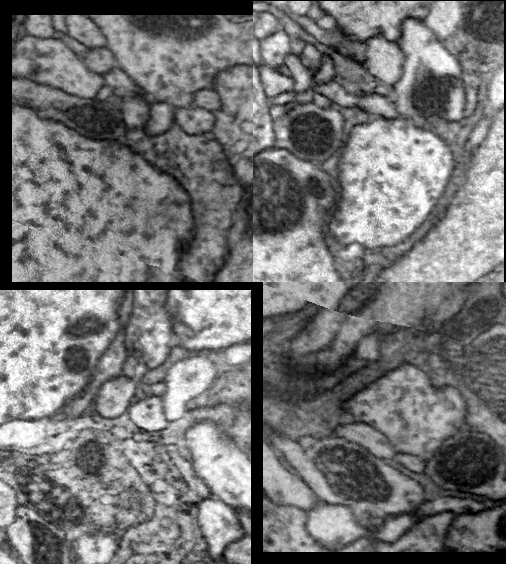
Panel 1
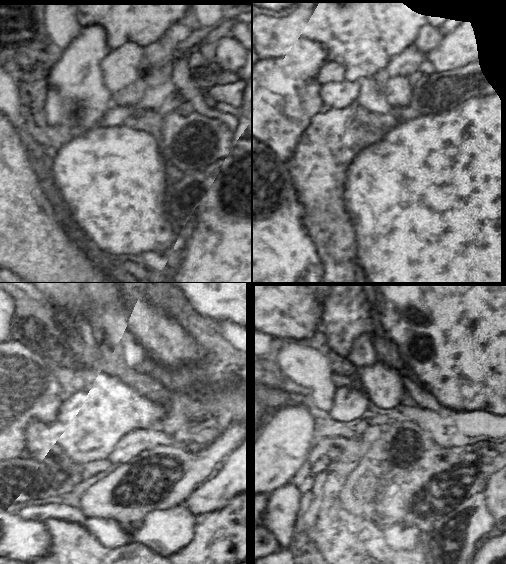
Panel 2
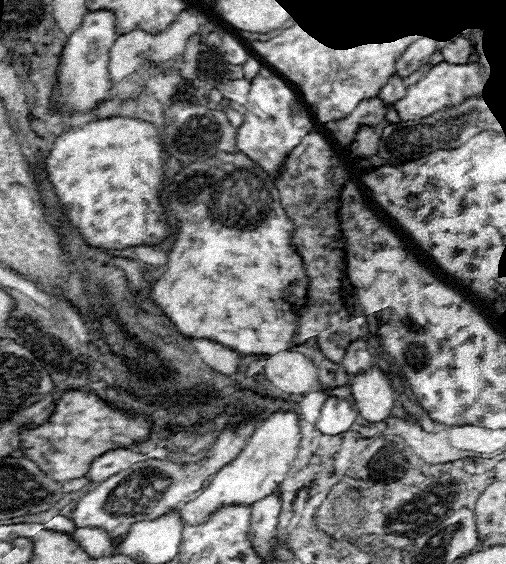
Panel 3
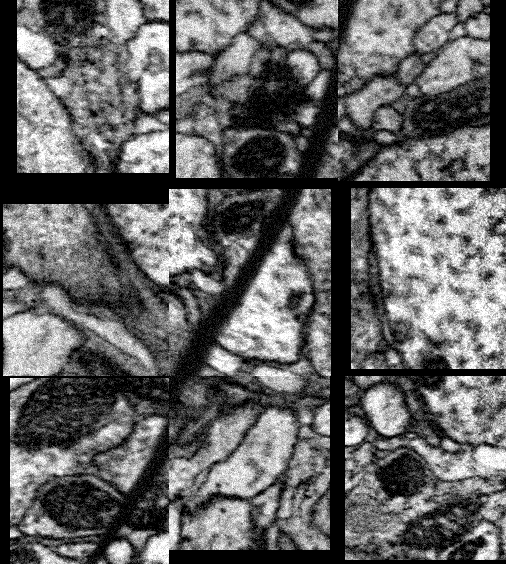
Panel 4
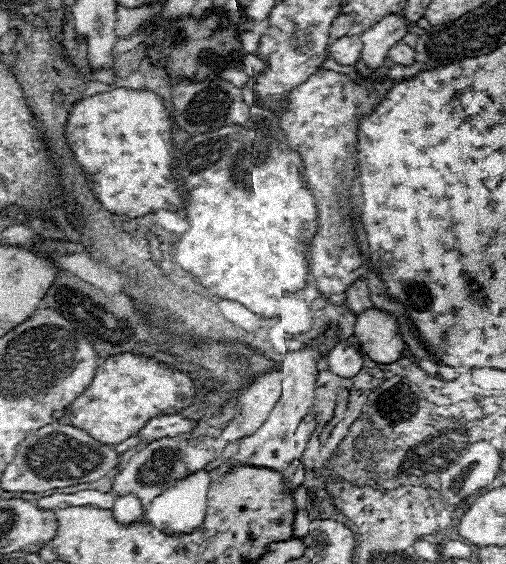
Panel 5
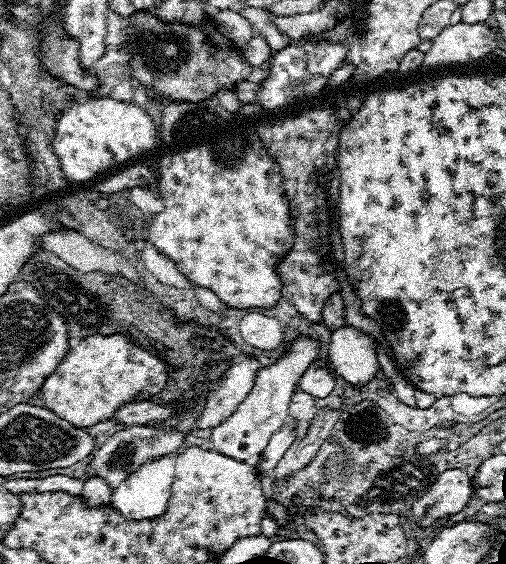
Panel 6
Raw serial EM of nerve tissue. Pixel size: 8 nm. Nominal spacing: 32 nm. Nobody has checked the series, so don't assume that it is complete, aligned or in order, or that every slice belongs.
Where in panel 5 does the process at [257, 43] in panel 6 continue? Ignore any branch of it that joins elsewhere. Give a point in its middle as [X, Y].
[262, 6]

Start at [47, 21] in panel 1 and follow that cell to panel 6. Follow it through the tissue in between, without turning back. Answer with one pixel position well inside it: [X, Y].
[479, 9]

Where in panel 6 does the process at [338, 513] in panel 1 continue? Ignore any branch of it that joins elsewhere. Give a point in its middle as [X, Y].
[146, 494]

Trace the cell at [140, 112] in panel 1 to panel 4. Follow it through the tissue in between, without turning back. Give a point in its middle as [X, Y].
[387, 120]

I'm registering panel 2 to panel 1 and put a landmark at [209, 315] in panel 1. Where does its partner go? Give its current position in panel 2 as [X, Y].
[289, 305]

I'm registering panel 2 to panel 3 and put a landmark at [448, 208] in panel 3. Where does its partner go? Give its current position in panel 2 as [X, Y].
[487, 156]

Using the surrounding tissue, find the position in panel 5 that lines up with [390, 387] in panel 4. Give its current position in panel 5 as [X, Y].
[381, 314]

